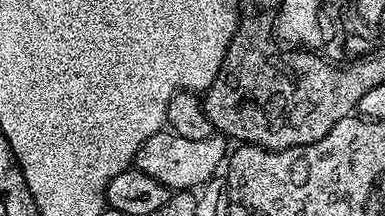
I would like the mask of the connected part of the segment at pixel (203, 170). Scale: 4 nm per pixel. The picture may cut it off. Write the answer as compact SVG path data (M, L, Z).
M161 130L142 142L134 168L142 174L150 174L150 178L158 178L158 182L170 190L196 190L213 179L219 168L221 171L229 152L229 141L219 134L210 138L182 138L177 132Z

